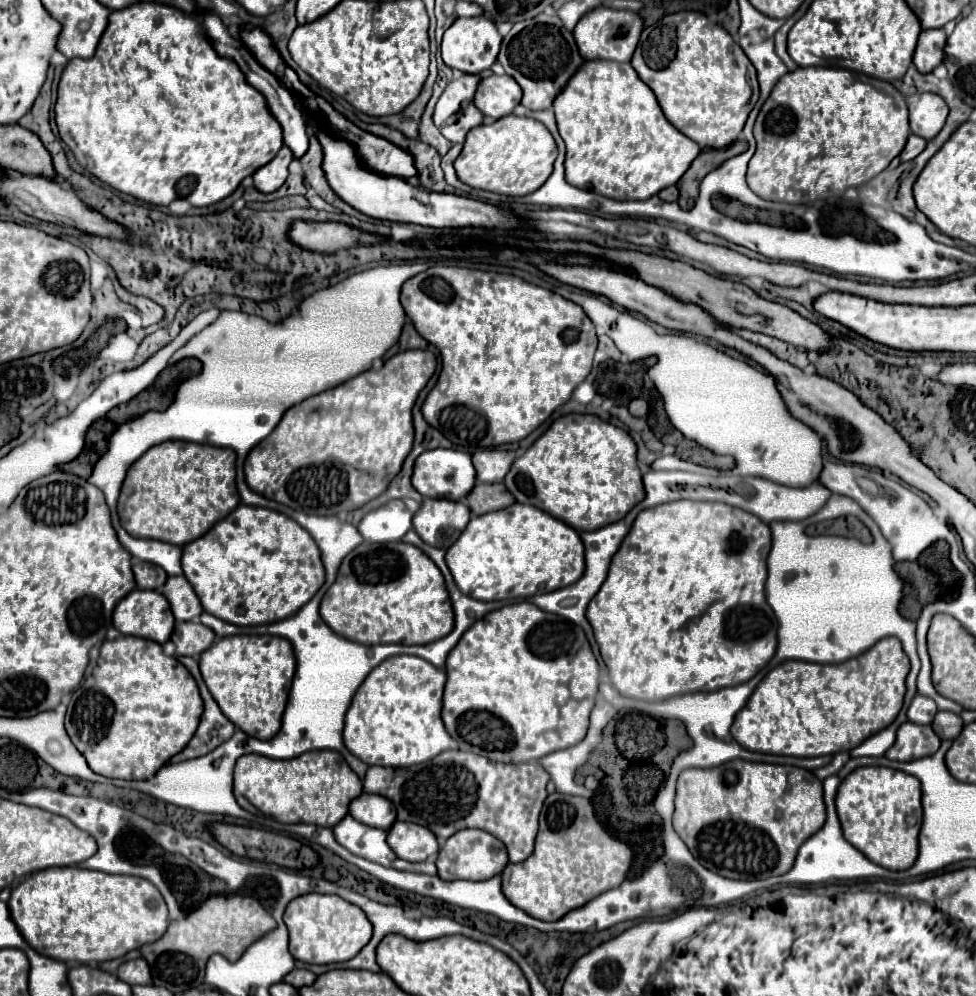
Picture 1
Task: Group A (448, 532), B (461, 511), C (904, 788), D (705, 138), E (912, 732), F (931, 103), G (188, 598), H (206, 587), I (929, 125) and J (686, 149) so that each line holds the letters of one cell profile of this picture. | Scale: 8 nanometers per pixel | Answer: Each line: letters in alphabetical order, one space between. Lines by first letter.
A B
C
D
E
F I
G
H
J

